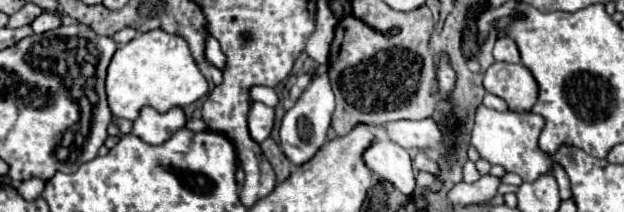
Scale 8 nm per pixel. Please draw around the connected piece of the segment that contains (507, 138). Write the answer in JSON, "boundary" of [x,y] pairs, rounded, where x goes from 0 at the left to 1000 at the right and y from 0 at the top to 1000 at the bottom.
{"boundary":[[[771,491],[761,538],[755,679],[784,774],[800,774],[813,811],[832,821],[838,858],[851,858],[861,849],[870,811],[883,811],[883,745],[873,717],[867,717],[861,679],[867,613],[870,613],[870,557],[854,528],[819,528],[819,519],[793,528]]]}

